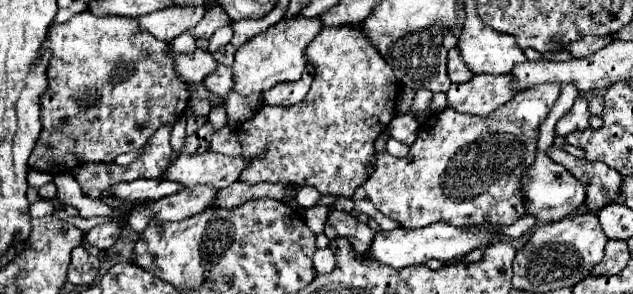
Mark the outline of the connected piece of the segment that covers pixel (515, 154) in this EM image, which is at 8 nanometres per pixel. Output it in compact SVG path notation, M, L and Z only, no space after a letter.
M538 84L518 92L508 104L500 106L496 112L488 116L476 118L470 114L456 112L454 108L430 114L422 122L418 138L410 146L410 154L404 160L398 160L390 154L378 154L376 172L360 188L356 188L352 200L366 198L374 202L374 206L384 216L394 218L404 228L420 228L436 220L444 220L456 226L470 226L484 222L500 226L514 224L526 212L522 178L526 176L528 168L534 164L538 128L548 116L558 96L560 96L560 84Z

